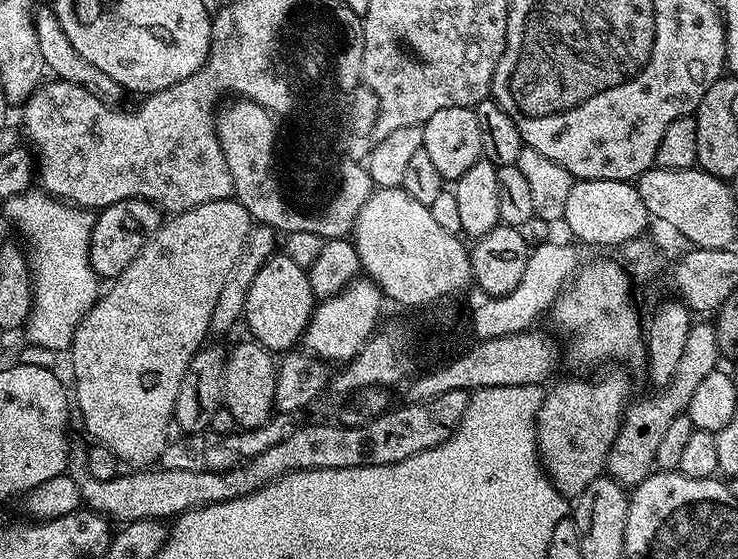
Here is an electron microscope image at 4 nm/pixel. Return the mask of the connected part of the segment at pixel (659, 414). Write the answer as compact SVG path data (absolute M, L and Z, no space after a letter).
M693 323L690 334L686 334L686 343L682 350L682 358L678 362L678 368L674 370L674 378L659 389L657 396L649 400L640 400L631 405L625 411L623 420L620 421L620 429L614 438L614 446L610 446L610 454L606 465L607 475L617 480L626 490L637 488L640 483L652 475L656 468L656 455L670 422L674 422L676 416L685 415L690 406L690 398L694 398L694 389L701 383L706 374L717 371L718 362L722 357L716 338L715 323Z

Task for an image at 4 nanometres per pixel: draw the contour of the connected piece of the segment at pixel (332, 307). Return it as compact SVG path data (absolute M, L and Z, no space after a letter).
M353 280L350 286L346 286L346 290L334 294L334 298L319 301L312 309L312 317L304 330L303 347L325 362L353 360L377 331L376 323L380 320L380 307L383 304L386 304L386 297L373 280Z

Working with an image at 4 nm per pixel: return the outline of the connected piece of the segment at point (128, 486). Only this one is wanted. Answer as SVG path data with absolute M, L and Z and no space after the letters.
M450 390L446 394L438 394L438 398L423 400L417 404L401 403L401 408L393 407L391 410L380 413L379 416L360 422L357 428L351 428L348 424L308 424L301 423L300 428L294 431L294 435L286 442L279 442L276 446L270 446L260 454L241 462L222 472L192 473L190 470L132 470L129 476L118 474L112 480L99 480L90 474L88 469L88 448L73 447L68 453L67 475L74 478L74 482L80 491L80 499L85 509L98 513L98 515L123 526L135 520L159 520L164 516L175 518L191 508L201 508L207 504L221 504L234 498L242 498L246 494L256 491L258 488L276 480L279 476L285 476L288 472L298 470L342 470L354 466L382 466L383 464L397 464L414 454L422 454L422 450L437 448L442 442L446 442L458 430L462 418L466 414L469 393L462 390Z

